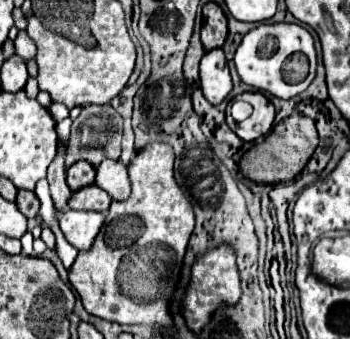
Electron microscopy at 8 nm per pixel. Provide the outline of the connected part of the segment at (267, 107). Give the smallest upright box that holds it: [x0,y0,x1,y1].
[226,92,274,142]

